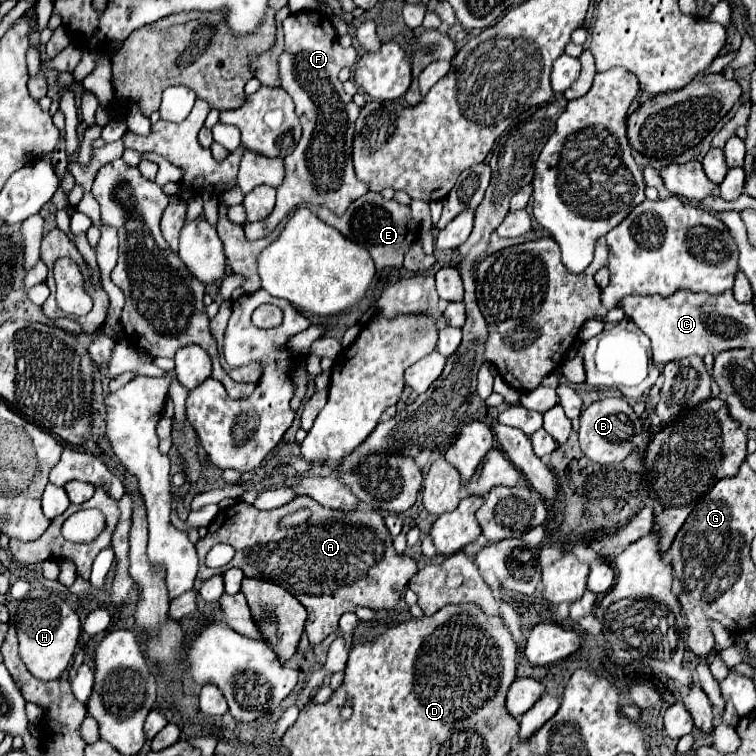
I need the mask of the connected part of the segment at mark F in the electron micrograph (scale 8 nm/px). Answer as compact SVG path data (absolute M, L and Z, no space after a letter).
M321 11L289 15L283 21L283 31L285 51L279 57L281 87L295 101L295 113L301 119L303 135L295 151L285 157L287 173L283 185L277 187L277 203L273 213L263 221L245 225L245 235L249 241L271 235L291 211L305 203L329 207L335 215L341 217L355 199L367 193L367 187L357 181L351 165L351 143L359 107L343 91L343 83L337 77L343 67L355 65L357 51L353 47L343 49L337 43L331 17Z

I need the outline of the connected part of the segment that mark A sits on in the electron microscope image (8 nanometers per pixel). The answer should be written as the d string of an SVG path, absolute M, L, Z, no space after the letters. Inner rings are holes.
M301 495L283 507L266 511L255 509L243 501L221 509L209 525L209 533L199 539L197 553L197 579L201 581L213 575L223 575L233 565L239 567L245 577L267 579L297 597L309 613L305 621L305 633L311 645L317 645L327 635L335 633L339 629L339 617L347 611L353 613L357 605L375 611L395 609L407 581L417 573L415 561L395 551L391 533L387 531L381 513L339 513L333 509L323 509L315 499L307 495ZM301 507L307 507L313 513L307 523L291 529L277 527L277 521L281 517ZM217 543L231 545L235 549L235 557L219 569L209 569L205 565L205 557Z

